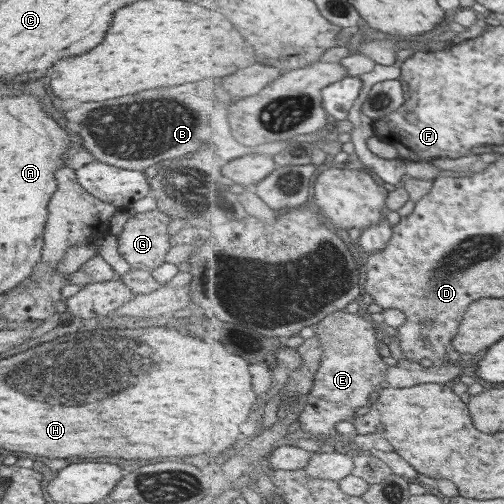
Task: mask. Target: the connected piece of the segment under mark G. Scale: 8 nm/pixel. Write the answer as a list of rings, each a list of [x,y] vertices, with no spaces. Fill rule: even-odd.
[[[157,209],[143,212],[143,214],[131,213],[121,234],[116,236],[117,253],[121,255],[131,270],[151,272],[164,263],[165,253],[171,246],[167,238],[167,225],[173,215],[158,212]]]

